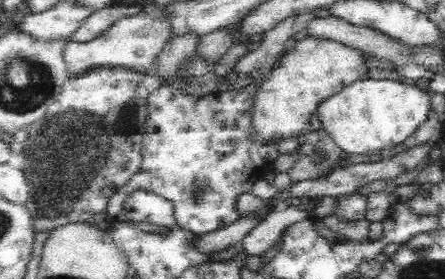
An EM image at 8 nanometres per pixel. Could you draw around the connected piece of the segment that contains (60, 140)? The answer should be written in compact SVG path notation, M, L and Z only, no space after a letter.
M104 66L87 70L79 77L68 78L58 100L41 120L27 127L29 139L25 141L22 153L25 155L23 173L30 188L28 211L32 216L34 238L69 223L92 221L96 214L107 209L114 192L118 192L138 172L143 160L142 140L149 114L147 99L151 89L147 84L142 73L125 68Z

